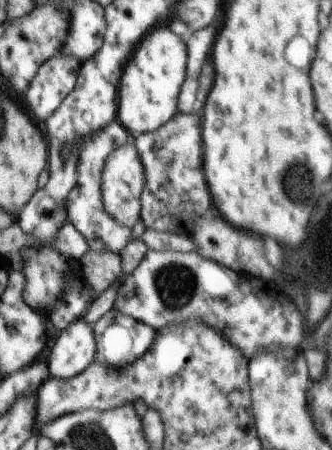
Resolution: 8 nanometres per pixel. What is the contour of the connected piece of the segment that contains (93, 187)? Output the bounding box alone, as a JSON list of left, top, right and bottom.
[67,121,132,254]

